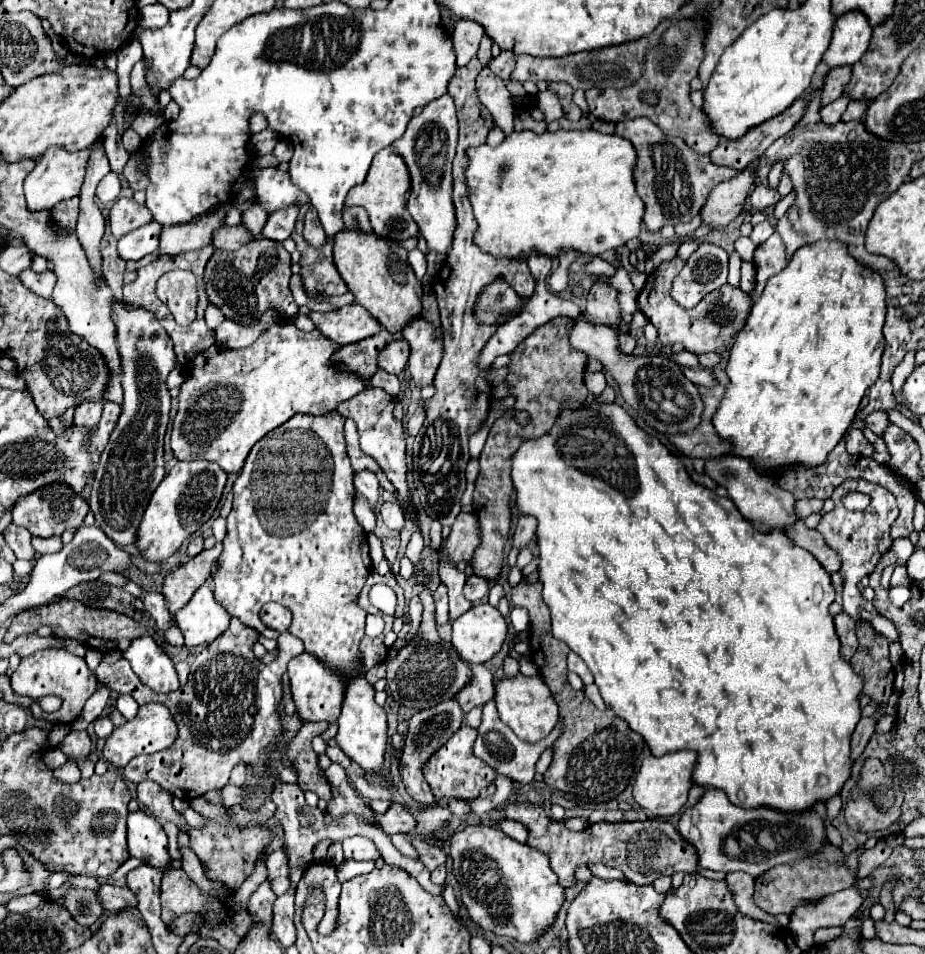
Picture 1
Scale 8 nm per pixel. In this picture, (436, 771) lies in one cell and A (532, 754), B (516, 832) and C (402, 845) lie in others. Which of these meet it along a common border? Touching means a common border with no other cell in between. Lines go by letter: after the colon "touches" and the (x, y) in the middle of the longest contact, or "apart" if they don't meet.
A: touches (481, 758)
B: apart
C: apart

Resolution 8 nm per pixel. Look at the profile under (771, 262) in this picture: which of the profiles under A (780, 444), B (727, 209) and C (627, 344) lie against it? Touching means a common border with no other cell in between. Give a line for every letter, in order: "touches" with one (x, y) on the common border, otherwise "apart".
A: touches (769, 278)
B: apart
C: apart

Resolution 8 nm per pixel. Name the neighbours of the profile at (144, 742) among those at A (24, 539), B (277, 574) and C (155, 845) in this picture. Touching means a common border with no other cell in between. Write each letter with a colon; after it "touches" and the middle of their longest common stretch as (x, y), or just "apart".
A: apart
B: apart
C: apart

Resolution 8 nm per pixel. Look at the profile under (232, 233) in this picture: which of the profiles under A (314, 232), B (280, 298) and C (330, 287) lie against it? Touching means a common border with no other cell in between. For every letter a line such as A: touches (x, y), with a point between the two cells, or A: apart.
A: apart
B: touches (235, 250)
C: apart

